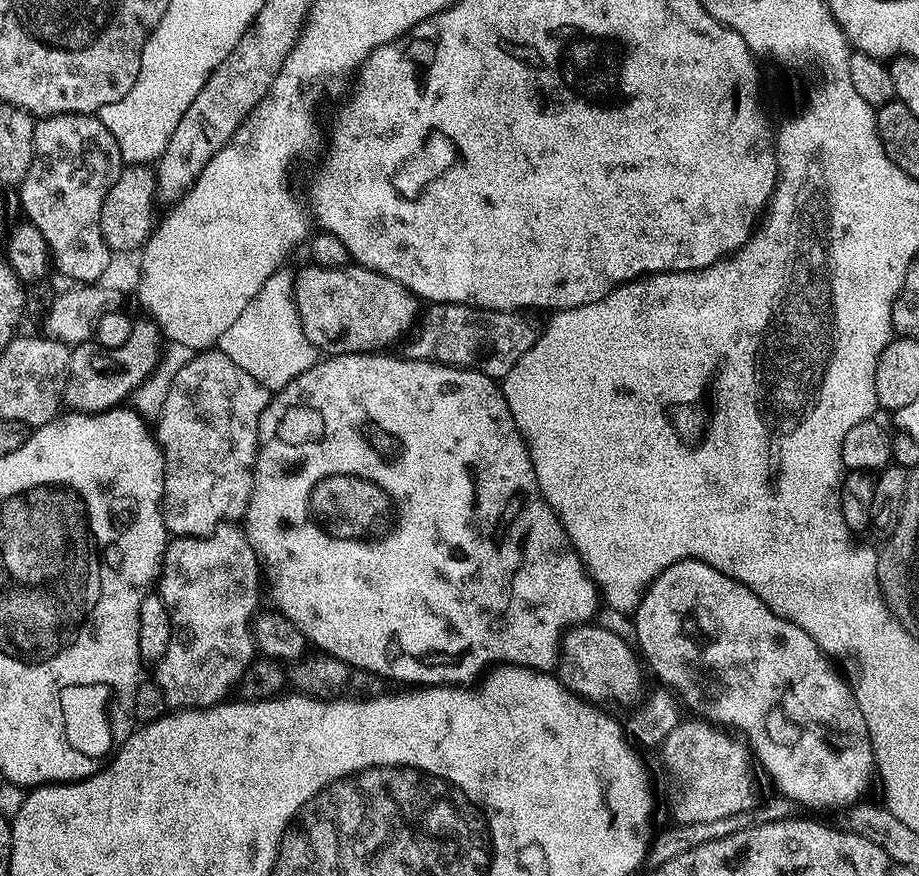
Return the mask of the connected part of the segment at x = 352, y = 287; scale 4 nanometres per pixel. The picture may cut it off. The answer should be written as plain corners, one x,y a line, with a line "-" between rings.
307,266
294,276
296,309
300,314
306,338
321,353
329,357
344,356
347,352
376,352
387,344
403,341
413,331
422,312
422,304
397,280
378,274
369,268
349,266
347,268
318,268

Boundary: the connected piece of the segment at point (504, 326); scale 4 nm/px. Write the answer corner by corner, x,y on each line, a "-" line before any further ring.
432,304
419,317
418,327
403,341
403,355
409,360
435,360
472,368
493,378
503,378
534,346
542,331
541,321
520,310
473,308
462,304

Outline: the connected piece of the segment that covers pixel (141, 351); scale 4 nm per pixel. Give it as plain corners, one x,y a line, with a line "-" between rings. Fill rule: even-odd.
143,318
128,332
128,337
121,344
116,344
113,348
103,348
97,342
77,344
71,349
72,357
68,367
68,381
64,387
64,404
71,411
81,414
91,414
94,412
106,412
117,406
123,405
131,397
135,388
143,383
148,376
152,375
157,364
161,360
162,353
162,328
155,320

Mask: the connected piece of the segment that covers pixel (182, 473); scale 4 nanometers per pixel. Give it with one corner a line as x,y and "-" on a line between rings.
219,350
197,351
192,360
178,372
173,380
173,385
170,386
166,404
162,406
160,415
154,424
154,435
157,442
160,443
160,451
164,453
164,503
162,505
164,525
168,527
169,533
173,537
209,536
221,524
240,522
245,519
248,503
252,497
252,483
256,477
256,451
260,445
260,419
262,410
266,410
269,399
269,389
264,388
262,382
258,382
258,378
246,374
246,370
242,370
242,366
230,362
230,358
226,358
226,354
222,354

